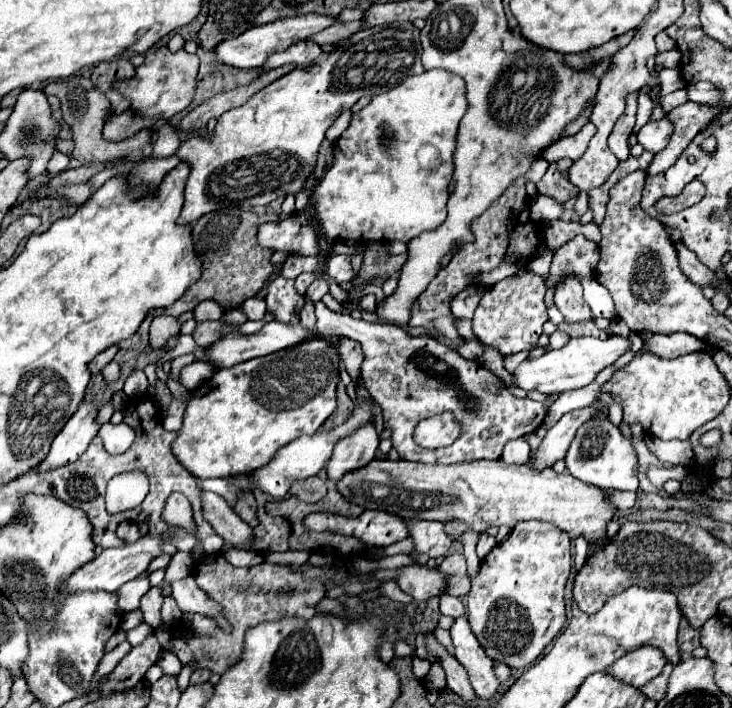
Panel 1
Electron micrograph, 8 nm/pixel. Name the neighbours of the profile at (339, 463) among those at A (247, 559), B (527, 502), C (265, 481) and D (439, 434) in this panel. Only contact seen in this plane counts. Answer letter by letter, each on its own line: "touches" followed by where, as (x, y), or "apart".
A: apart
B: touches (355, 470)
C: touches (341, 440)
D: apart

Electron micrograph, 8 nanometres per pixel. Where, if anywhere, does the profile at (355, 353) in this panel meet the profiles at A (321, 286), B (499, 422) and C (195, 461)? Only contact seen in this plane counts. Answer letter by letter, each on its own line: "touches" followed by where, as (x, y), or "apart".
A: apart
B: touches (362, 351)
C: touches (338, 354)

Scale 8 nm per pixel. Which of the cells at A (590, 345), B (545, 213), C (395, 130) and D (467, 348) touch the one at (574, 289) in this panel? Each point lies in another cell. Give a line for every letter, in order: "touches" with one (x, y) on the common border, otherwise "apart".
A: apart
B: apart
C: apart
D: apart

